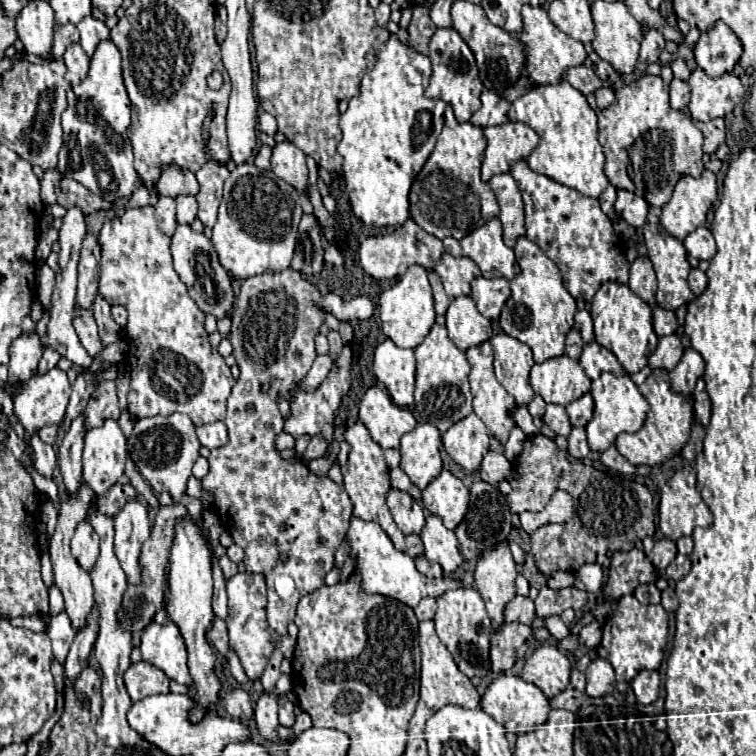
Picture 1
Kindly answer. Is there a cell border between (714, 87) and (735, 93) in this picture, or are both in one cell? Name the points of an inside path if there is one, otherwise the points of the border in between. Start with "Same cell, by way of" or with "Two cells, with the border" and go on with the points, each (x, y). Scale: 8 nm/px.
Same cell, by way of (723, 83), (732, 88)

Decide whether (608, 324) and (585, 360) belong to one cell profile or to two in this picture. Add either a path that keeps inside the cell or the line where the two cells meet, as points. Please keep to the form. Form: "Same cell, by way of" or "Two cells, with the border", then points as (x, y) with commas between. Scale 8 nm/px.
Two cells, with the border (594, 341), (603, 346), (603, 348), (611, 350), (618, 357), (626, 373)

